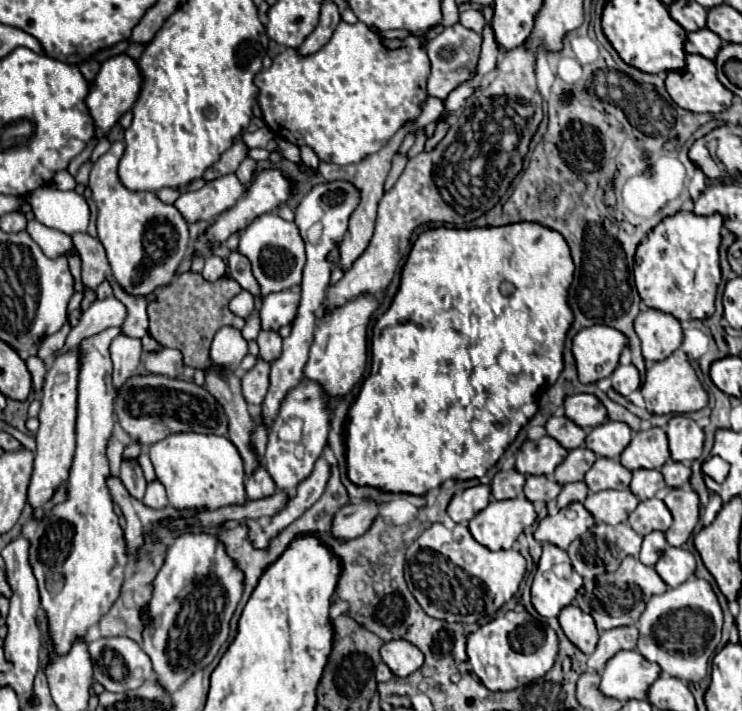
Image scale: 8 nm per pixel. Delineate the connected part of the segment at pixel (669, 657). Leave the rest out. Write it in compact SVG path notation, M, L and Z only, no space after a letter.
M691 576L685 584L677 588L669 588L665 594L653 596L641 614L639 622L635 624L639 630L639 642L637 650L651 662L657 662L663 672L667 672L673 678L683 678L687 682L701 682L707 676L707 664L709 658L715 654L715 648L721 640L721 624L723 624L723 612L719 606L719 600L707 580L701 580L697 576Z

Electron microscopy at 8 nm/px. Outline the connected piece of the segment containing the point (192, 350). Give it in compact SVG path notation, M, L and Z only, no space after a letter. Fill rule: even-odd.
M183 272L173 280L169 288L159 290L155 298L149 302L147 306L149 334L163 346L181 350L187 366L207 368L211 366L209 346L215 332L221 326L233 326L241 330L245 324L241 316L235 316L229 310L229 300L239 292L241 292L241 286L233 278L223 276L217 282L207 282L197 272Z

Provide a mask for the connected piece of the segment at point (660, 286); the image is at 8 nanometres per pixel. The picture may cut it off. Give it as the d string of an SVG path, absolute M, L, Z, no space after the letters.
M677 212L661 220L635 252L635 286L641 300L655 310L675 316L677 320L709 318L715 312L715 292L721 280L719 244L721 214L697 216L693 212Z

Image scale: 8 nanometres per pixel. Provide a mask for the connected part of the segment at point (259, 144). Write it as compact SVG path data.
M263 126L253 133L245 132L242 140L247 146L252 148L266 148L268 142L275 137L268 126Z

